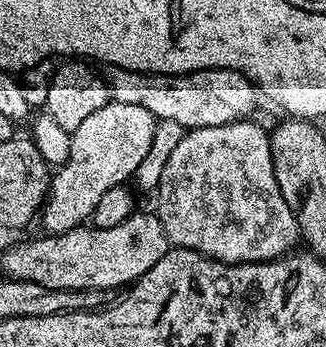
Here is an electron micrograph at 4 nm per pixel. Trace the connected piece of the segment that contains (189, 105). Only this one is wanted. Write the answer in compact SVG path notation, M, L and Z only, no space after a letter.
M111 68L108 73L105 79L111 100L145 106L156 121L177 122L185 130L246 120L255 108L257 89L254 83L228 68L206 68L200 72L184 72L181 76L134 72L124 68Z

